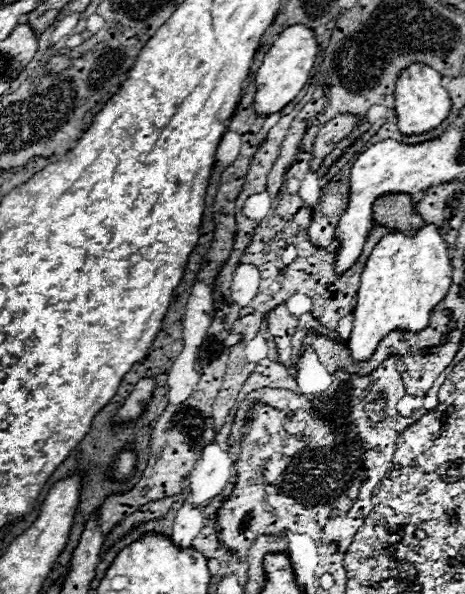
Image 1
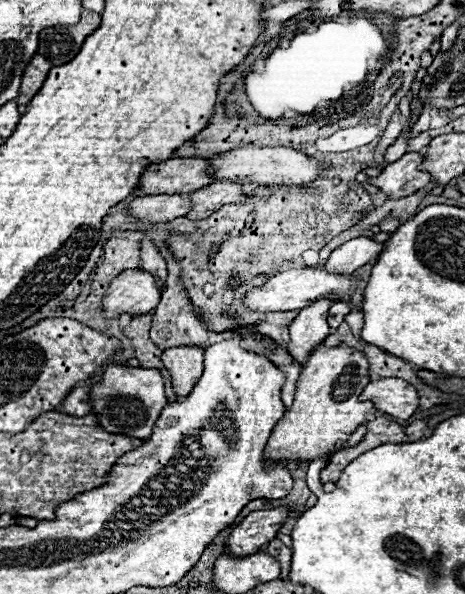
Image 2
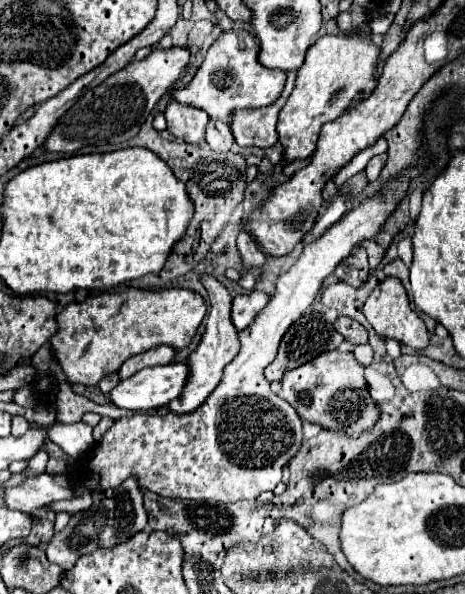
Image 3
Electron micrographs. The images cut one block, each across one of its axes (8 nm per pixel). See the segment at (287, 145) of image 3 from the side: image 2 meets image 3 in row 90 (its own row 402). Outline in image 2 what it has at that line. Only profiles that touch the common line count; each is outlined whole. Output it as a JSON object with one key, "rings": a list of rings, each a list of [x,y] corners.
{"rings":[[[326,348],[312,352],[310,360],[304,364],[298,380],[296,394],[290,410],[274,426],[274,432],[264,448],[264,460],[268,464],[282,462],[312,462],[322,456],[334,454],[350,434],[364,422],[364,416],[372,410],[372,402],[360,402],[358,394],[370,382],[366,356],[356,348]]]}

